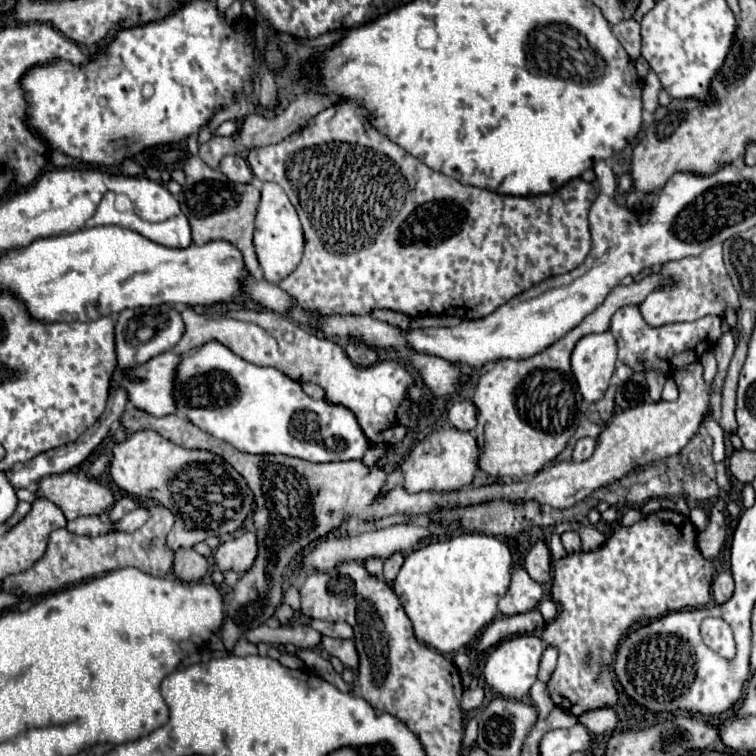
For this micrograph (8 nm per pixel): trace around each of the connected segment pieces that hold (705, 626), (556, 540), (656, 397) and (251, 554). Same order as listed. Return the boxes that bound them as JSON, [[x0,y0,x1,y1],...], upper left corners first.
[[702,617,736,661],[550,533,566,561],[646,373,668,401],[214,533,256,575]]

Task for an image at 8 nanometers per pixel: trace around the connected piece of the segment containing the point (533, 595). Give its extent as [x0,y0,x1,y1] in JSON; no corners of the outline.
[498,567,544,615]

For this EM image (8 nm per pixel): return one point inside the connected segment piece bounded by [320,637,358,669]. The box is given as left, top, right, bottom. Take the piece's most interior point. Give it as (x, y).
(344, 650)

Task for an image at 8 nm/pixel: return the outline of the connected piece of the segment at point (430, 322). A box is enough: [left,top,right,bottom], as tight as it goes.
[410,317,460,331]

